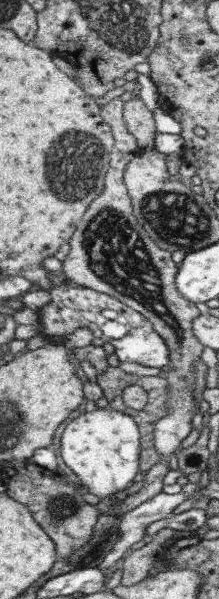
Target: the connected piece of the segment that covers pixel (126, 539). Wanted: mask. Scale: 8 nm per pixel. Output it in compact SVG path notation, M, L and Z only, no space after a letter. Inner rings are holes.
M159 491L150 496L149 500L139 503L139 506L135 506L133 510L124 512L118 522L119 530L117 533L120 534L120 537L103 557L103 560L96 565L96 568L102 571L113 565L131 544L141 540L148 524L165 518L166 515L169 516L179 504L185 502L183 496L181 492L166 494Z

